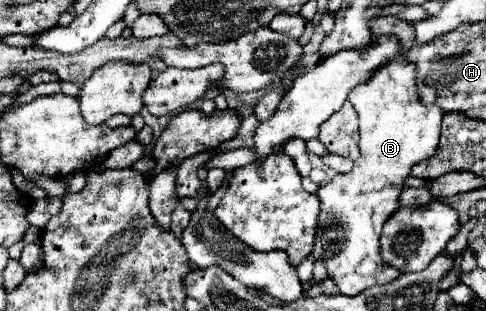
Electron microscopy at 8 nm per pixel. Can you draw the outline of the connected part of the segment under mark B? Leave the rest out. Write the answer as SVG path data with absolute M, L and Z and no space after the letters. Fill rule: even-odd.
M379 17L379 19L371 19L369 25L371 25L371 43L367 47L373 47L375 39L379 39L383 35L391 35L391 37L397 37L401 51L389 63L377 67L365 83L359 83L357 87L351 89L349 101L355 107L355 111L359 113L361 157L355 161L351 173L337 175L335 181L321 185L317 191L317 197L321 199L321 215L319 215L317 239L315 239L313 253L317 259L321 259L321 255L323 255L323 259L327 261L327 275L331 279L335 279L335 283L339 285L339 291L343 295L357 295L373 285L385 285L393 277L397 277L397 275L381 275L381 271L387 269L379 255L381 229L383 229L383 223L387 221L387 217L399 209L397 199L399 199L399 193L403 191L403 179L409 175L411 167L417 165L419 161L429 159L435 153L437 143L439 143L441 117L443 117L441 107L423 105L419 99L419 91L417 91L417 83L415 83L415 65L407 61L407 53L415 43L413 23L397 19L397 17ZM339 199L343 199L343 201L349 199L349 203L347 205L323 205L323 203L335 203Z

